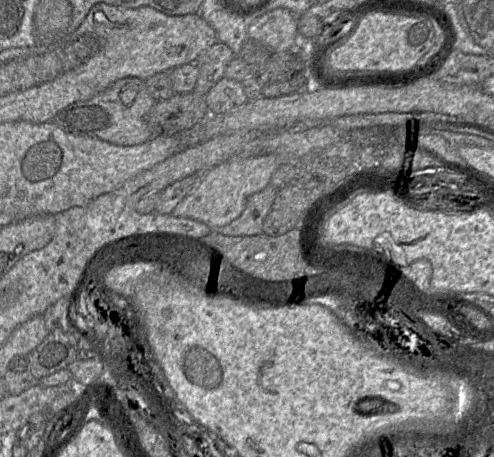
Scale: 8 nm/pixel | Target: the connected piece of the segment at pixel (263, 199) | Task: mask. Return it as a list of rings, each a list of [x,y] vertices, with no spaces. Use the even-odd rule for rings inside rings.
[[[269,184],[263,190],[250,195],[244,210],[229,224],[212,229],[226,236],[253,236],[263,233],[263,222],[269,213],[278,189]]]

